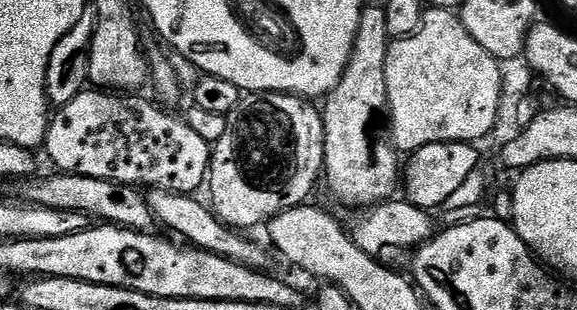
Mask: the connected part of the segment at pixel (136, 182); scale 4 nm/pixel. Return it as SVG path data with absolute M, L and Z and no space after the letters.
M85 89L51 116L43 150L57 172L82 177L98 177L127 187L169 191L192 195L205 186L208 169L212 166L212 147L194 129L187 118L171 115L159 102L139 99L136 93L109 93L107 90Z

